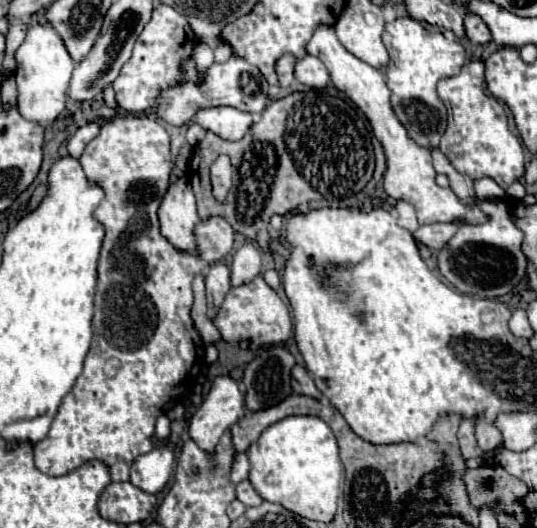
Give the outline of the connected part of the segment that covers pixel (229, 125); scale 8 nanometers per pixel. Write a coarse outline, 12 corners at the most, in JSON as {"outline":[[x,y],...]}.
{"outline":[[204,108],[196,122],[224,140],[240,140],[252,114]]}

